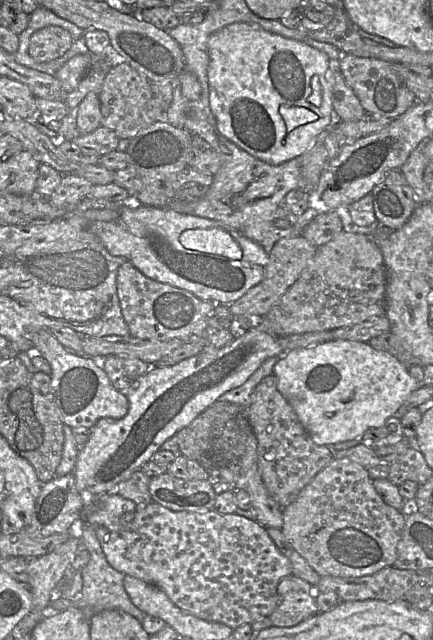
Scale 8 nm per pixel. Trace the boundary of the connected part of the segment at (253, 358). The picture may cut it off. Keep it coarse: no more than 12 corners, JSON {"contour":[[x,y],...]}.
{"contour":[[256,326],[152,366],[99,419],[72,474],[114,492],[221,395],[283,353]]}

